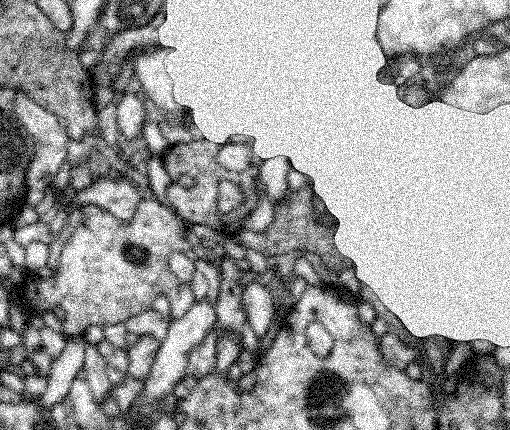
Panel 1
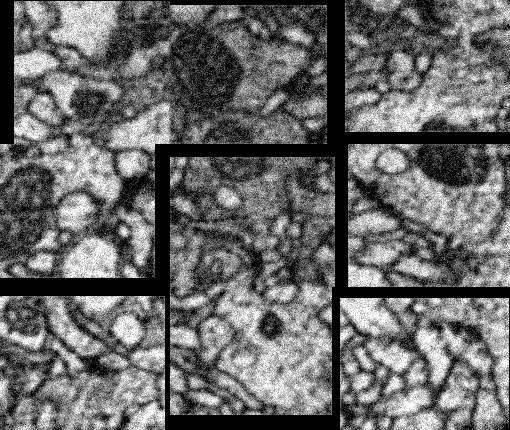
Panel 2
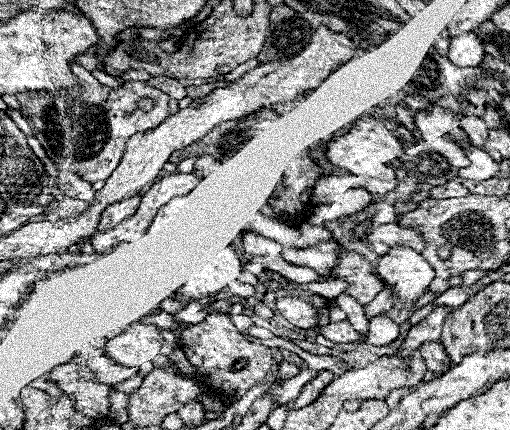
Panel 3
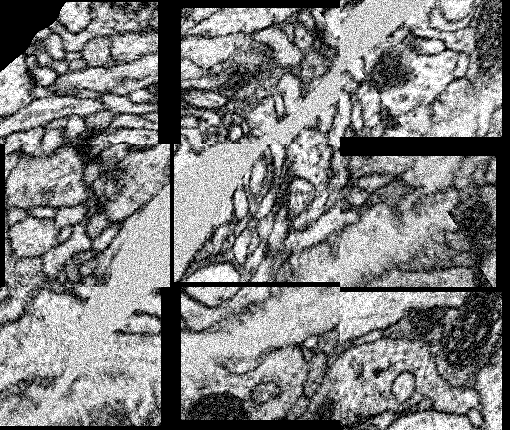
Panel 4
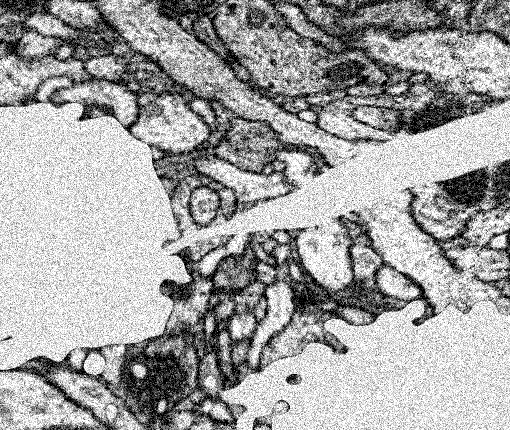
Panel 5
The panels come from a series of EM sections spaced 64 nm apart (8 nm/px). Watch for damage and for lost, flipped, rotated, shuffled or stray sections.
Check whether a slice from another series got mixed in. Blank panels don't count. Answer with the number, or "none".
none

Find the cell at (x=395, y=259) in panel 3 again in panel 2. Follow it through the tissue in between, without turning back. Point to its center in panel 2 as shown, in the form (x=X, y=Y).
(x=93, y=265)

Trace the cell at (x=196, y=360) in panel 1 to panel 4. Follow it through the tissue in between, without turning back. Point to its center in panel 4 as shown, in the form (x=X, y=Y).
(x=33, y=235)

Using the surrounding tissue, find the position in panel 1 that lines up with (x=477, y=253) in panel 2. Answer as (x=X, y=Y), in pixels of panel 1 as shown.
(x=239, y=427)

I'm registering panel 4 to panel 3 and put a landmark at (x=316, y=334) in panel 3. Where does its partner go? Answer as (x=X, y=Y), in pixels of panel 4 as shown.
(x=244, y=133)

